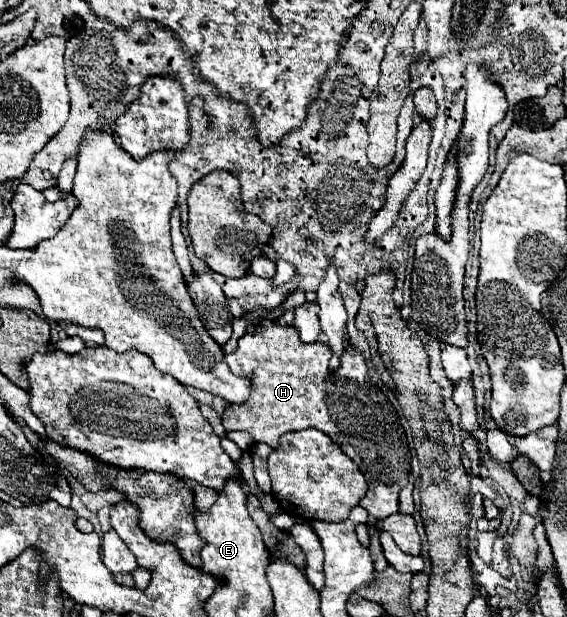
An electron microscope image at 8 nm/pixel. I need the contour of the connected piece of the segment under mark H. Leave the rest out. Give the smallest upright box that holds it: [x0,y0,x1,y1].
[221,322,411,570]

